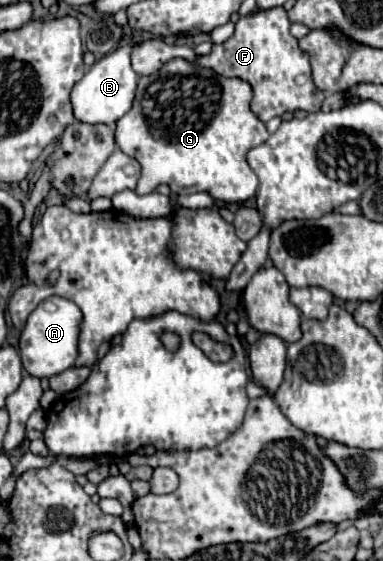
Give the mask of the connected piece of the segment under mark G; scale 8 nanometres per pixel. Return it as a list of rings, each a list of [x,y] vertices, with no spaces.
[[[181,57],[167,61],[157,73],[141,77],[133,107],[117,121],[115,141],[119,149],[141,163],[141,177],[135,193],[147,195],[157,185],[169,185],[173,193],[207,191],[213,199],[223,203],[243,203],[255,195],[259,179],[249,167],[245,155],[249,149],[261,145],[269,133],[265,123],[251,111],[249,103],[253,89],[247,81],[237,77],[217,75],[213,69],[201,69]]]

